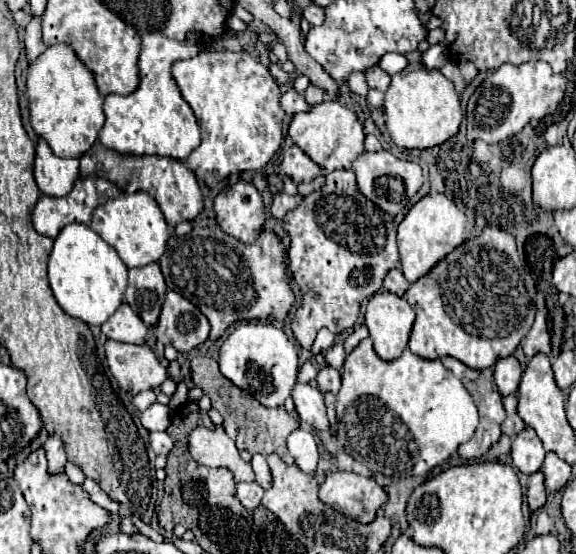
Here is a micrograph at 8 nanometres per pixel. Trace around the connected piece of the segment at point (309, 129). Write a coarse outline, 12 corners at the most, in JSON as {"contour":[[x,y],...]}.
{"contour":[[339,100],[295,114],[289,136],[325,172],[365,152],[359,116]]}

